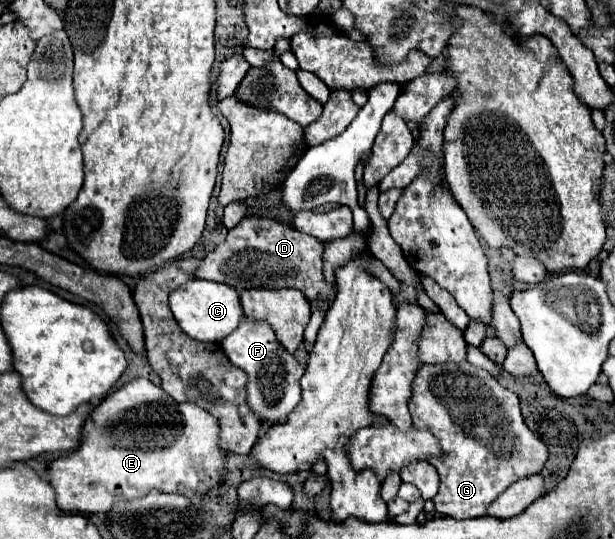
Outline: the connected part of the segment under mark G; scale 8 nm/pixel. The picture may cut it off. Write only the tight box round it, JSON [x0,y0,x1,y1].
[409,361,547,519]

